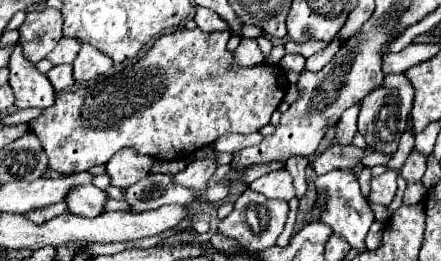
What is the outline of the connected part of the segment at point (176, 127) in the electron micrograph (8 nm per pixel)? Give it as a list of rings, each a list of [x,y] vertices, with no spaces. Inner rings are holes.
[[[182,28],[160,36],[150,52],[126,70],[116,72],[114,76],[104,78],[94,86],[60,92],[56,102],[28,124],[30,130],[40,138],[40,144],[48,156],[48,166],[60,174],[86,172],[92,166],[106,164],[124,146],[158,160],[186,160],[192,152],[210,146],[224,134],[258,132],[270,122],[272,112],[286,94],[286,74],[280,66],[270,64],[232,67],[232,52],[226,48],[228,38],[228,30],[202,32],[200,28]]]

